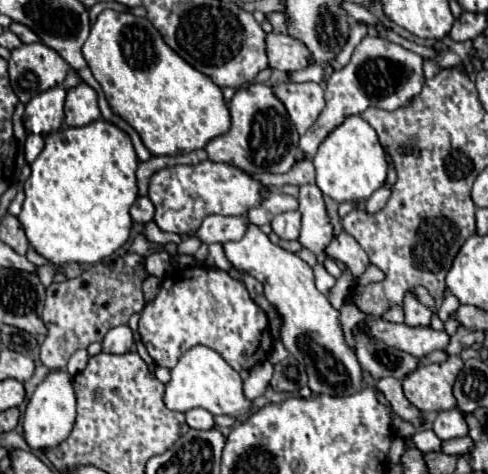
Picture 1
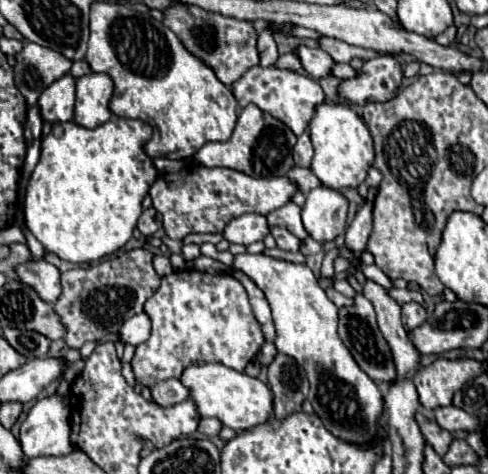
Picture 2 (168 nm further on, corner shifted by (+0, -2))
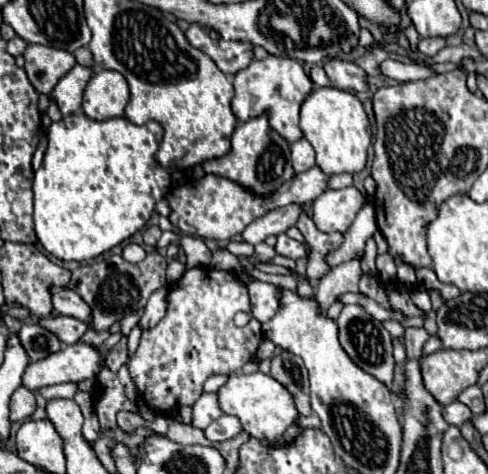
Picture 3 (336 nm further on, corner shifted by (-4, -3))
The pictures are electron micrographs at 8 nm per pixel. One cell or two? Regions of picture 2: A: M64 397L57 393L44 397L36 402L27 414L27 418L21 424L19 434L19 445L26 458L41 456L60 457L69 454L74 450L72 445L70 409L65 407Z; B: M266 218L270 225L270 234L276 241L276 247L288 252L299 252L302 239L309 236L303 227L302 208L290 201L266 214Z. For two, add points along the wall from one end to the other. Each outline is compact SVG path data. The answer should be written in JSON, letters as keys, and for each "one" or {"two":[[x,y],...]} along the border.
{"A":"one","B":{"two":[[270,227],[274,225],[284,227],[301,239]]}}

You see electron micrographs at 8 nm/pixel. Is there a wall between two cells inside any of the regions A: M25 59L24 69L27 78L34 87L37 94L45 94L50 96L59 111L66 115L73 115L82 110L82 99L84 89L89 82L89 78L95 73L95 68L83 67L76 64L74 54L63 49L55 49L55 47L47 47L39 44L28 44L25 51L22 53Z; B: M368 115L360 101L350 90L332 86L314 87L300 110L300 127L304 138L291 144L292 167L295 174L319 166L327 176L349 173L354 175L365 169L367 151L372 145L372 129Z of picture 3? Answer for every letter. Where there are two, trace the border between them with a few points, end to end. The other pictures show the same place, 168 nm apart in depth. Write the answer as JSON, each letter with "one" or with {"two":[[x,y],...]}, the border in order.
{"A":{"two":[[76,64],[54,85],[50,95]]},"B":{"two":[[303,138],[308,141],[314,150],[316,165]]}}

